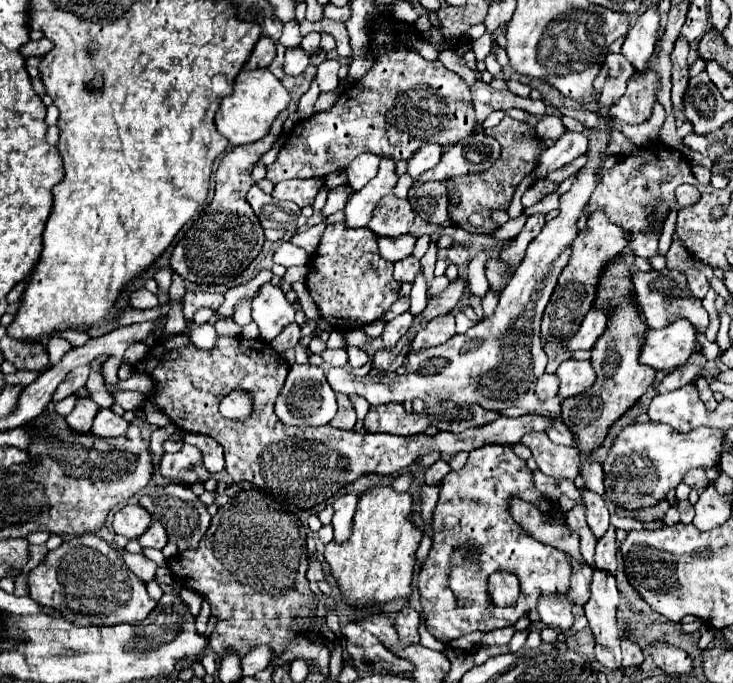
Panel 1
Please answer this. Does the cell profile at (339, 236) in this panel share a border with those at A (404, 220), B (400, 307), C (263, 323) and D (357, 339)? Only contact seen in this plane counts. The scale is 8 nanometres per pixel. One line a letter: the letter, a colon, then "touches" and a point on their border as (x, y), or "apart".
A: touches (371, 230)
B: touches (389, 308)
C: apart
D: touches (353, 328)

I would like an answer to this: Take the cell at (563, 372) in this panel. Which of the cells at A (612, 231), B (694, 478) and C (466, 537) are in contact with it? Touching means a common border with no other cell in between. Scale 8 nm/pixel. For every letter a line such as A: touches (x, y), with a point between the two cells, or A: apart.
A: touches (562, 362)
B: apart
C: apart

